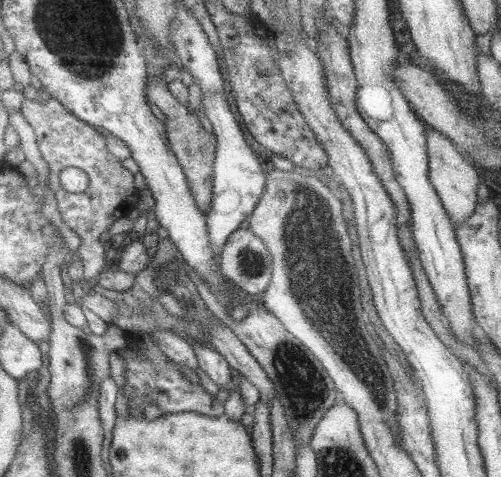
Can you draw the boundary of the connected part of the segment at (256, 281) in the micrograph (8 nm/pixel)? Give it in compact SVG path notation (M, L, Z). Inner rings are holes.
M238 228L235 230L229 240L221 258L219 260L220 270L228 281L231 281L239 288L243 288L244 292L253 295L256 298L261 298L263 293L268 290L272 284L273 277L273 258L272 253L268 250L265 244L257 233L254 233L251 228Z

